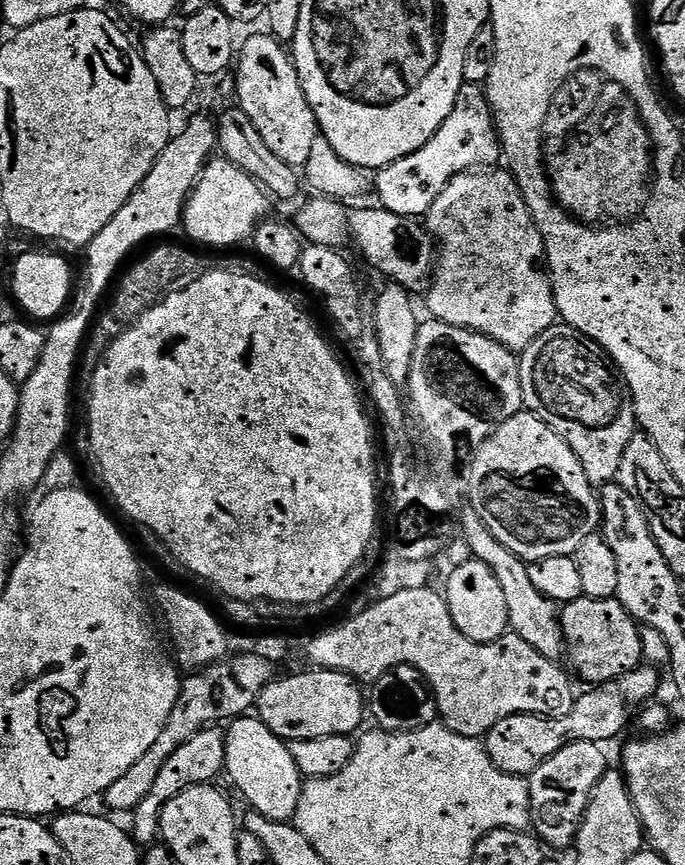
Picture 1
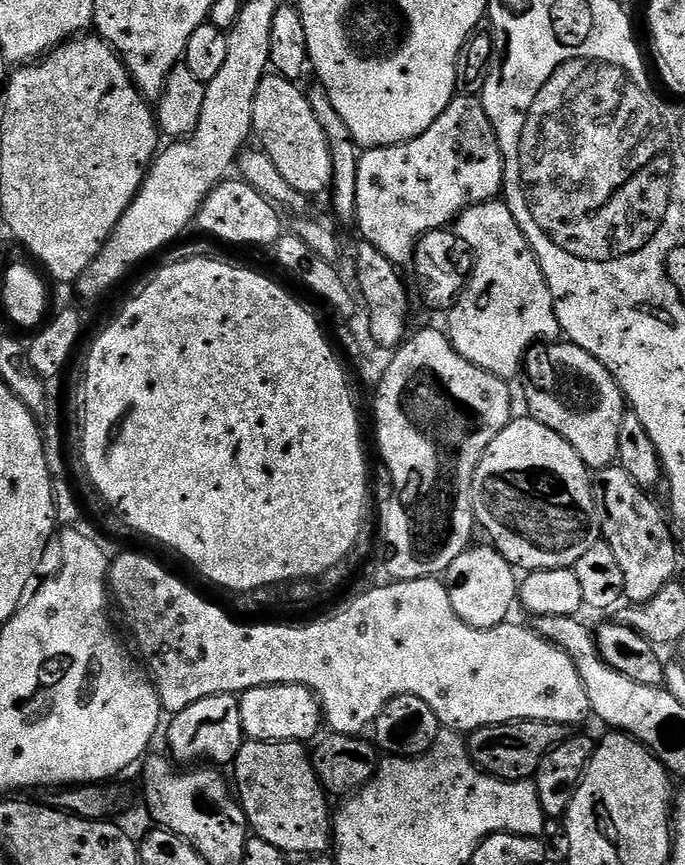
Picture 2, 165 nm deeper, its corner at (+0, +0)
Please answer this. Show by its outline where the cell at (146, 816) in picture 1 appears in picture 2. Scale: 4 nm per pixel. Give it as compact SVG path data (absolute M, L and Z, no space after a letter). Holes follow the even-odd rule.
M223 692L217 696L210 698L202 698L198 702L194 702L190 706L186 706L186 710L175 713L171 717L172 720L167 721L166 732L168 728L168 748L173 761L179 762L181 765L188 766L193 762L200 762L203 756L209 756L211 763L216 766L224 766L220 764L235 765L238 758L238 750L242 750L242 746L246 742L244 731L242 730L242 714L240 713L240 701L233 693Z

